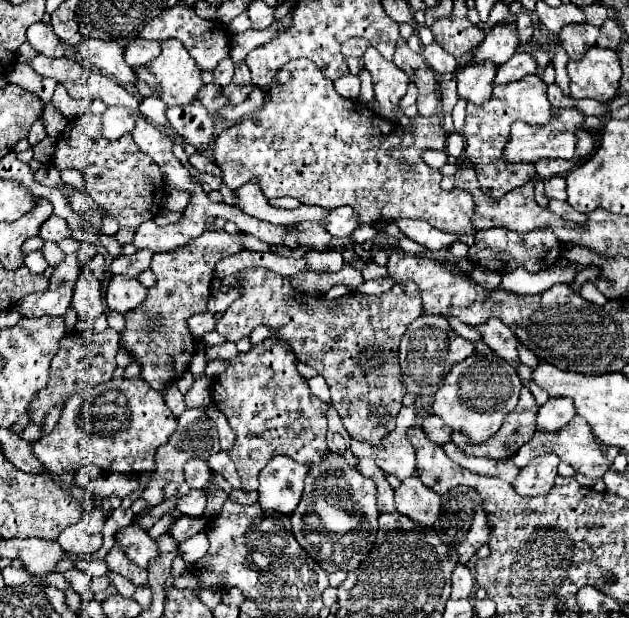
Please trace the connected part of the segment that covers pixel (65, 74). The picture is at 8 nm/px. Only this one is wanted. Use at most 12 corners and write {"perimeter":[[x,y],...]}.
{"perimeter":[[37,56],[31,68],[69,96],[101,98],[139,116],[139,102],[113,78],[71,58]]}

